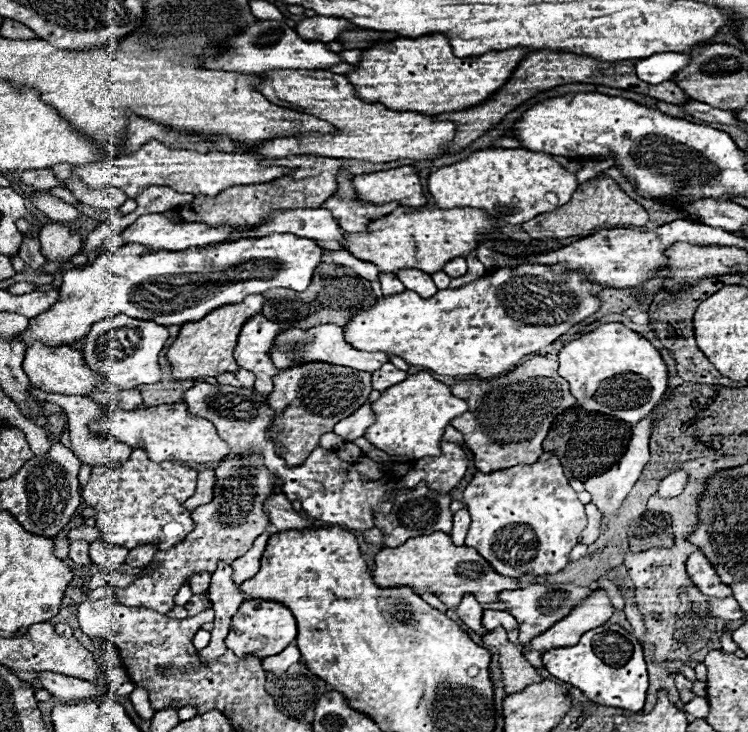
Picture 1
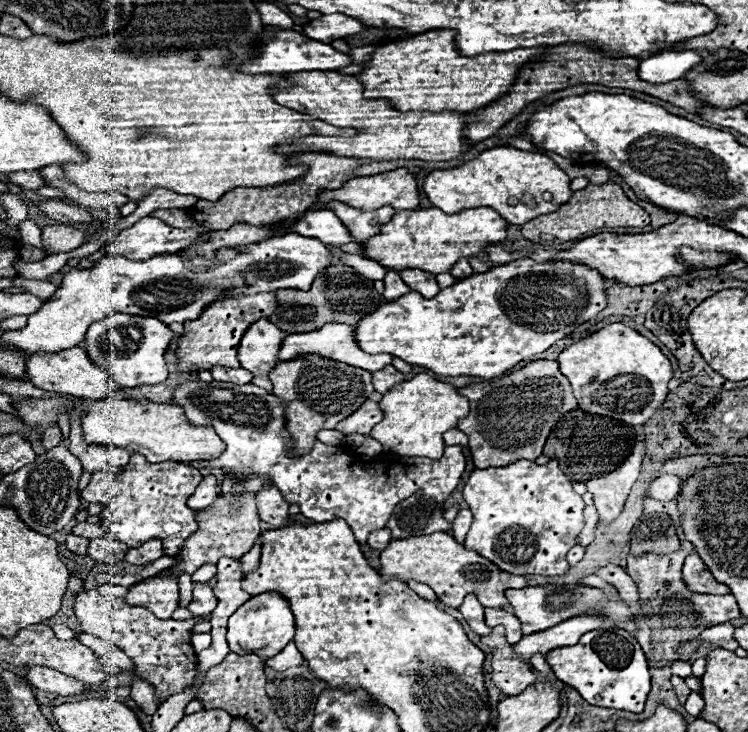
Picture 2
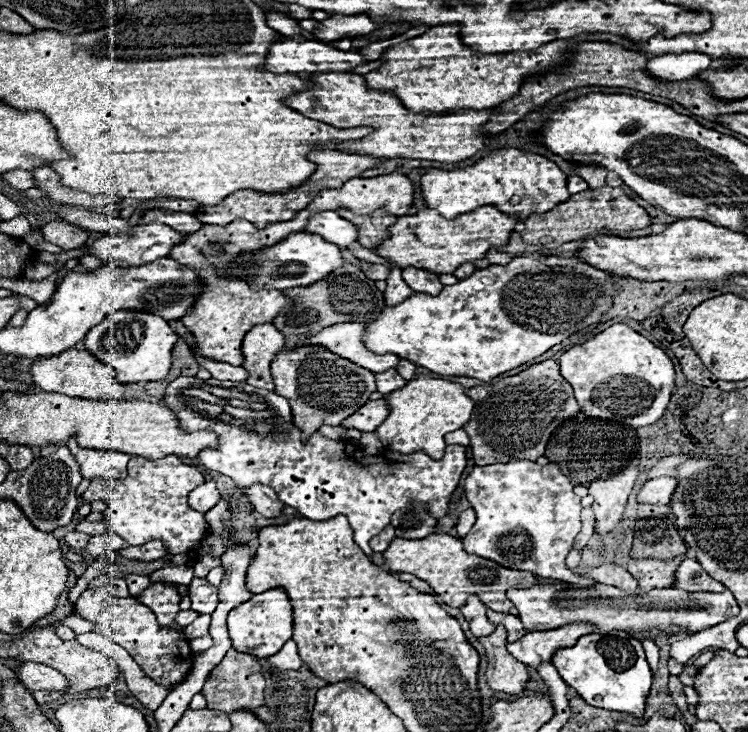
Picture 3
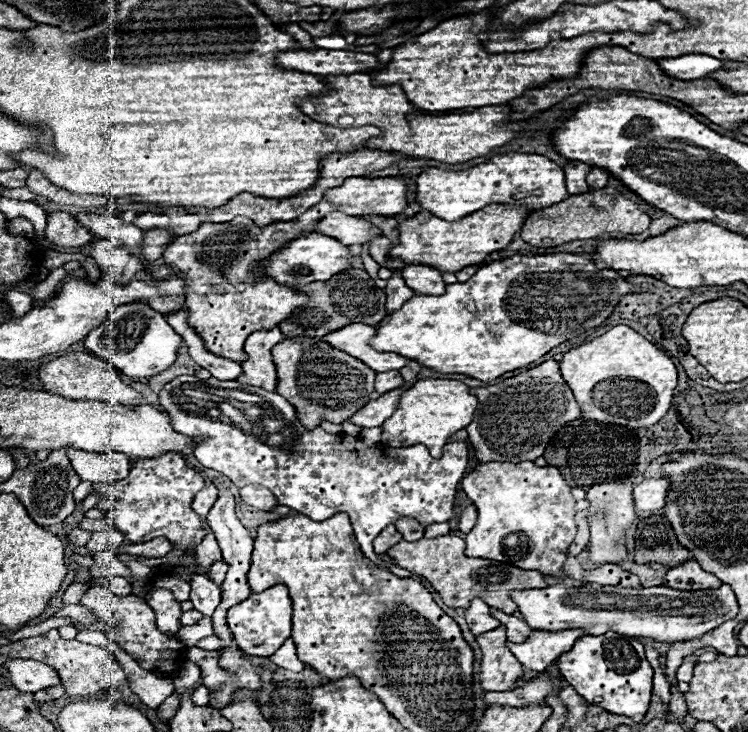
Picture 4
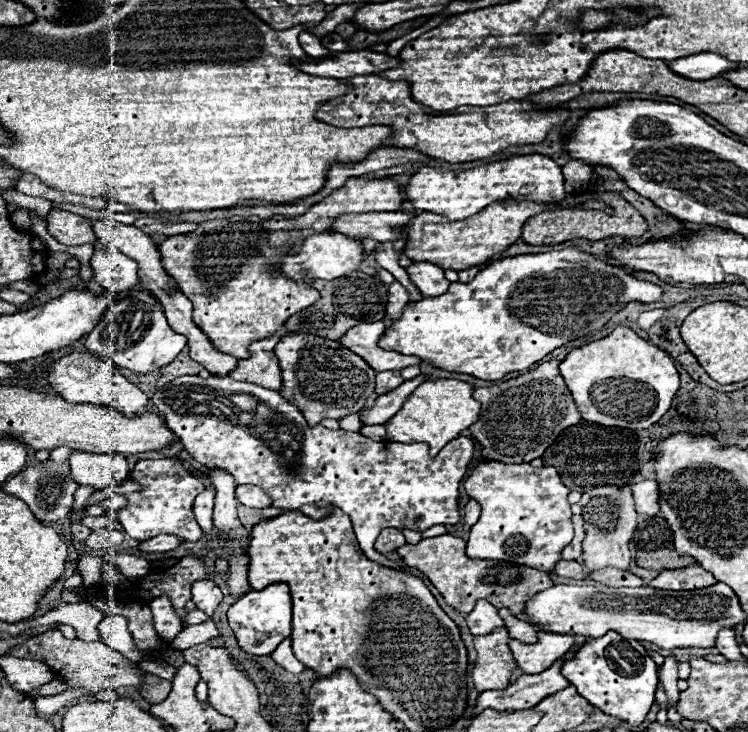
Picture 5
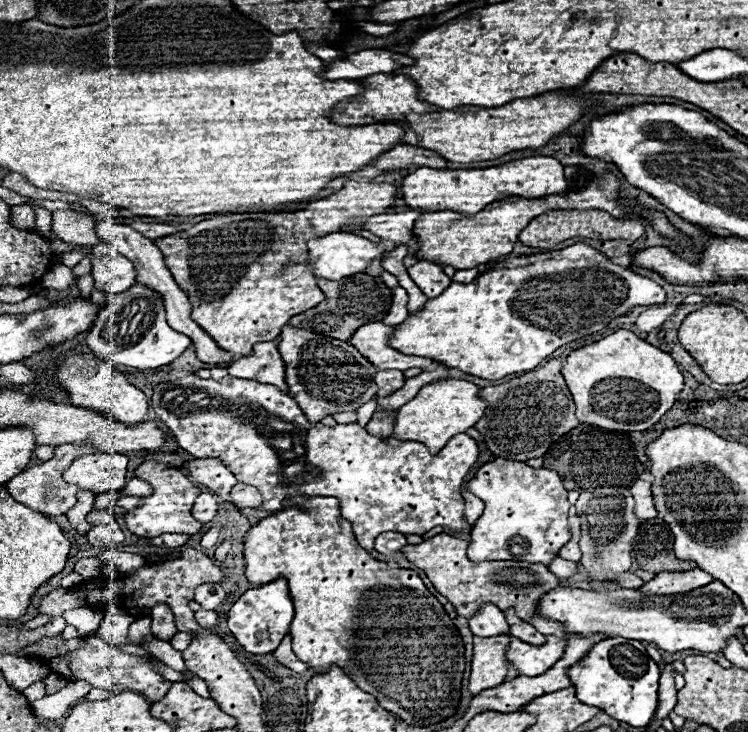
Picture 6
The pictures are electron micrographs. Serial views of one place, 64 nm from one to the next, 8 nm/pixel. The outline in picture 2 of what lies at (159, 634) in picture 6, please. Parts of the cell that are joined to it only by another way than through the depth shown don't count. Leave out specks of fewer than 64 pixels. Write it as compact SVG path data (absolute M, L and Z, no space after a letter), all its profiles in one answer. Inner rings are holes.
M146 578L128 590L126 602L152 610L160 620L170 620L178 606L178 584L174 578Z

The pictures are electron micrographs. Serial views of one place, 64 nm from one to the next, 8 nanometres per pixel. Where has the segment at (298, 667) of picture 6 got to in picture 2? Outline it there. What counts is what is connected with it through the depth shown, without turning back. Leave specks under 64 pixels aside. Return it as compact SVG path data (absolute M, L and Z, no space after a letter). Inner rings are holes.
M290 642L290 644L280 652L280 654L268 658L268 660L266 660L266 666L274 668L276 672L284 672L284 670L288 670L288 668L300 666L302 660L304 660L304 658L302 658L302 654L296 650L294 642Z

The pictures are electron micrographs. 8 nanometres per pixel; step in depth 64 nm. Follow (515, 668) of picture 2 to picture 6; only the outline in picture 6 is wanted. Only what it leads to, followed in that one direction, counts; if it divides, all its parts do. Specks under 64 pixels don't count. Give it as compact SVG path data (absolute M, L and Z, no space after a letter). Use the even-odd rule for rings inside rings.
M474 636L472 672L468 680L470 694L478 694L480 690L504 682L508 672L508 660L506 660L508 640L510 640L508 636L492 636L492 638Z

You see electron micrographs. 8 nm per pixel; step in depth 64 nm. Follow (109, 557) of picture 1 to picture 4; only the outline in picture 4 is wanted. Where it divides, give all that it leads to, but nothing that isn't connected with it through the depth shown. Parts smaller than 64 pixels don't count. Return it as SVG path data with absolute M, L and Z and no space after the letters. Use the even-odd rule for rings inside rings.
M102 530L102 532L94 532L92 534L92 538L88 540L86 548L92 554L98 554L98 552L110 550L114 546L120 546L122 542L124 542L124 534L120 534L118 530Z

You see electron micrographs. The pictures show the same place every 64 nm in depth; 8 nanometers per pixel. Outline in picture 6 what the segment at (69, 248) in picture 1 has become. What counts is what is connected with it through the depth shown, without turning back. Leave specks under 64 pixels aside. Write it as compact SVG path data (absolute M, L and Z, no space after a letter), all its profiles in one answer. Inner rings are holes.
M56 210L52 214L52 232L72 246L96 246L100 238L96 234L96 220L88 214L74 210Z

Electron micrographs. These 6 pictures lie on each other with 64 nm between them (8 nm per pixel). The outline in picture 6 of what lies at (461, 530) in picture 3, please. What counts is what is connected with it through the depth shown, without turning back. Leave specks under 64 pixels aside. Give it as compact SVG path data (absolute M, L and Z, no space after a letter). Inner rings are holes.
M468 488L462 490L462 496L466 500L466 518L470 524L474 524L480 516L482 516L482 510L484 510L484 502L480 498L476 498L474 494L468 492Z

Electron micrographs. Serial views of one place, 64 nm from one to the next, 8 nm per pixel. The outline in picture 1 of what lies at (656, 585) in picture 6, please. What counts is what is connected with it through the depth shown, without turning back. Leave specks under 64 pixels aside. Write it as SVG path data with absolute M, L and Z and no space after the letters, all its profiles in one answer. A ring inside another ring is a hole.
M694 552L688 556L686 562L686 572L692 578L692 582L698 586L698 590L706 596L714 596L714 598L726 598L732 596L732 588L722 584L716 570L712 568L712 564L704 558L702 552Z

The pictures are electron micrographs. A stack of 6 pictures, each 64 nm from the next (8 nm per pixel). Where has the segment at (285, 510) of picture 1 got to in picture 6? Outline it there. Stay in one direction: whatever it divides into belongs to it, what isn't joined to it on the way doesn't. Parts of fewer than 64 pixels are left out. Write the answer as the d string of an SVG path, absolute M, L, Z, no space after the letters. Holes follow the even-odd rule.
M236 484L230 490L230 498L232 498L232 504L238 508L254 508L254 506L262 504L260 492L248 484Z

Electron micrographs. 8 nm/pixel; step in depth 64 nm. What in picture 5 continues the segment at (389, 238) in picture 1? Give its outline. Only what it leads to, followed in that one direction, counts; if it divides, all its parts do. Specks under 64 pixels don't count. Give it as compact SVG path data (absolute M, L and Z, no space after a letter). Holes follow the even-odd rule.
M492 202L478 214L466 220L450 222L448 218L440 218L440 214L420 212L406 226L406 248L404 254L414 262L432 262L440 268L452 270L468 270L472 266L480 266L488 262L494 254L508 250L522 234L522 226L530 216L536 216L548 208L556 208L560 202L552 204L536 204L536 202Z

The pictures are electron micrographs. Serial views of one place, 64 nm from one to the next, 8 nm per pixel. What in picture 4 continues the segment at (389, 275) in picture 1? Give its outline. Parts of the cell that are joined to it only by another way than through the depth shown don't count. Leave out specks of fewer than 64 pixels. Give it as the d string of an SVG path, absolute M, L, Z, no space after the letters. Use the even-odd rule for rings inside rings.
M392 276L388 280L388 286L386 286L386 296L388 296L388 302L386 302L388 312L394 312L404 302L408 302L414 296L414 292L404 284L404 280L400 276Z

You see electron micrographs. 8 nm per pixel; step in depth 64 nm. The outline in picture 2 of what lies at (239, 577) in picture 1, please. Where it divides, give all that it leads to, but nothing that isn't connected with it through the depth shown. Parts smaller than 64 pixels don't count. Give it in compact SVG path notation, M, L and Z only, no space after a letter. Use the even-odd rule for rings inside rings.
M258 538L256 544L254 544L254 548L252 548L248 554L244 554L244 558L242 558L242 570L244 570L244 576L258 567L261 554L261 544L261 539Z

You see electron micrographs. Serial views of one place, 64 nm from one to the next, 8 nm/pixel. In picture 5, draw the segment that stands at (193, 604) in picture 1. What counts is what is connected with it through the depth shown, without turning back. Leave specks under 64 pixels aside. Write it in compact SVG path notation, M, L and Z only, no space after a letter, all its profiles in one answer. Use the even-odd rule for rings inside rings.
M200 580L200 582L196 582L192 586L192 600L194 600L194 604L200 610L204 610L206 614L210 614L210 616L214 614L216 606L222 602L222 598L224 598L222 590L212 580Z

